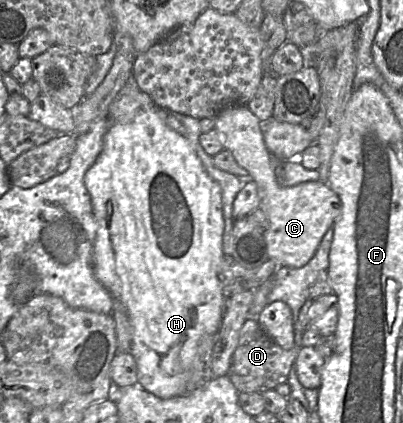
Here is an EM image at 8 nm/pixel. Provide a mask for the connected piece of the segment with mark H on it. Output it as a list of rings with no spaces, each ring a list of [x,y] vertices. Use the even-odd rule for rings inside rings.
[[[134,82],[132,87],[126,84],[109,108],[107,119],[110,125],[104,136],[103,148],[95,163],[86,172],[84,184],[91,197],[93,215],[97,222],[93,244],[94,273],[114,299],[118,299],[127,310],[133,329],[130,353],[137,363],[138,385],[161,399],[170,399],[185,394],[187,369],[192,363],[200,340],[204,336],[216,336],[222,324],[227,301],[222,290],[221,275],[224,219],[218,183],[207,174],[187,138],[167,127],[157,115],[157,109],[161,108],[158,108],[150,96],[142,92]]]

